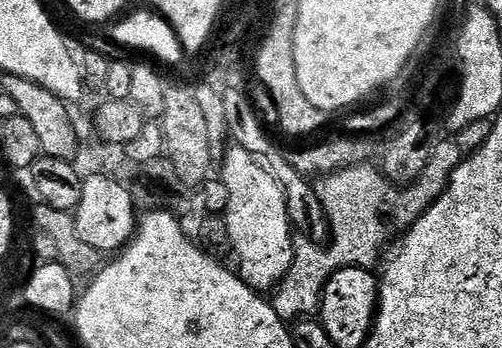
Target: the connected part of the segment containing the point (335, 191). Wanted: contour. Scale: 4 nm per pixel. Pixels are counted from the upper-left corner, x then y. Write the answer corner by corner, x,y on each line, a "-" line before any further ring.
371,162
331,172
318,181
317,191
325,224
331,227
331,244
327,249
309,240
296,243
293,262
273,297
275,312
284,322
312,317
320,309
323,290
333,273
347,267
370,269
379,260
379,248
398,232
406,233
407,220
423,209
423,204
431,207
427,203
431,184
394,184

